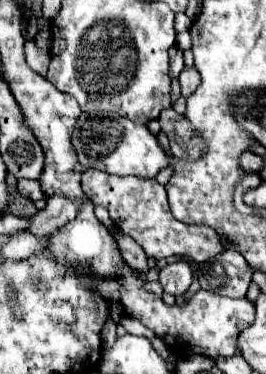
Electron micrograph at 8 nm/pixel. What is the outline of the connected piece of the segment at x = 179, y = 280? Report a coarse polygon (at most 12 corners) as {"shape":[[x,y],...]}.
{"shape":[[188,262],[160,268],[164,292],[182,296],[192,282]]}

